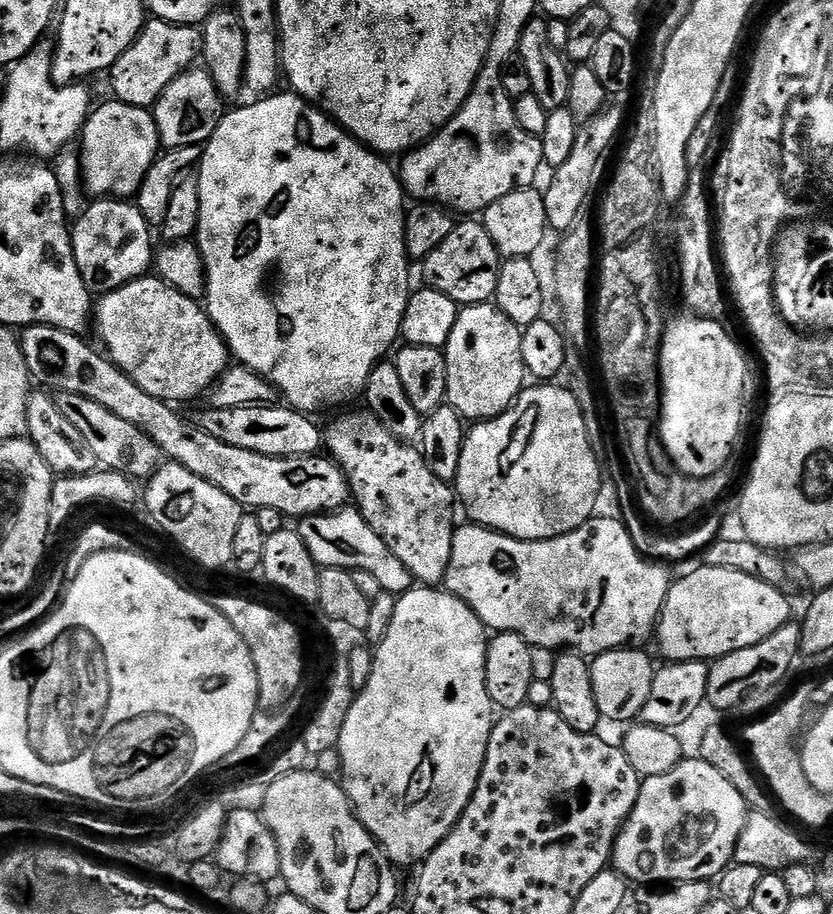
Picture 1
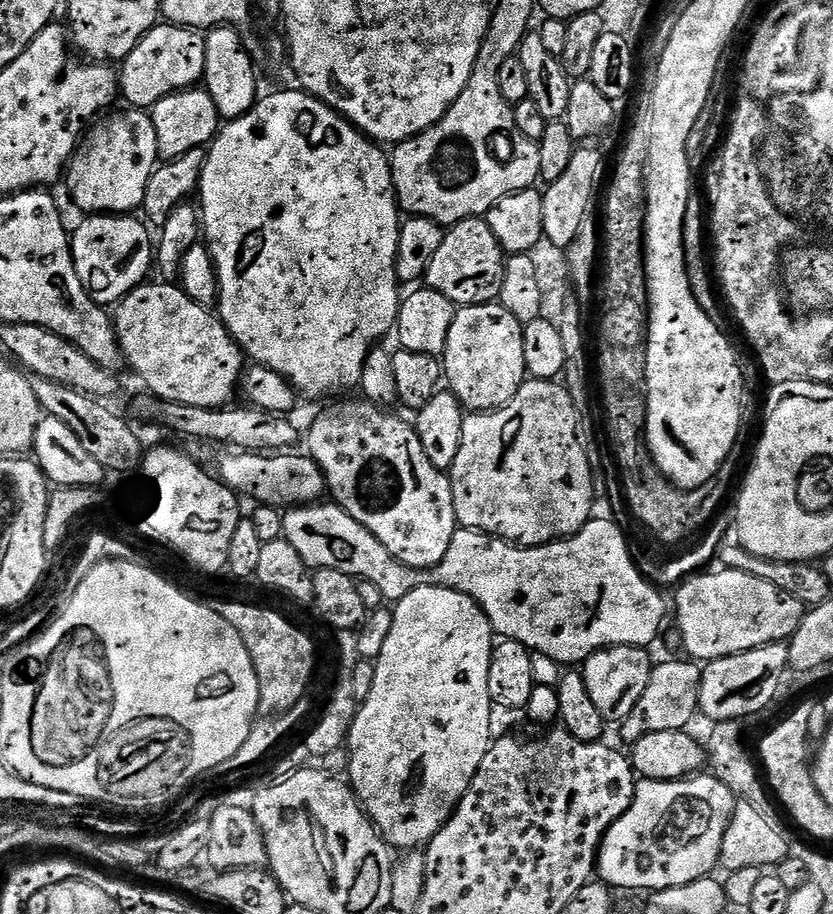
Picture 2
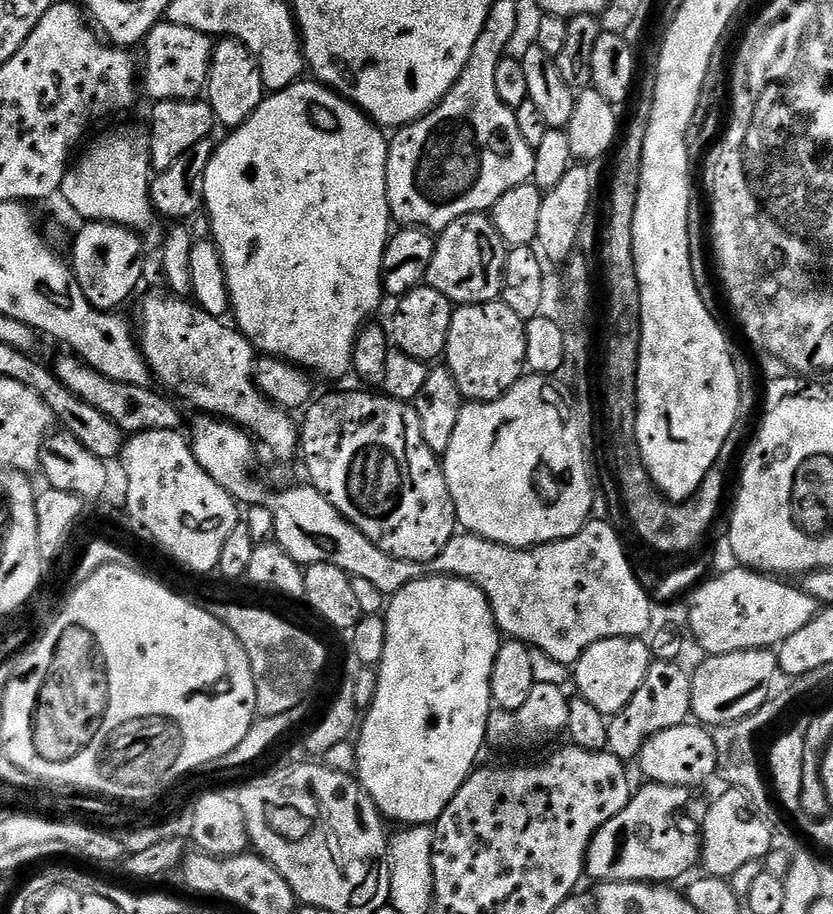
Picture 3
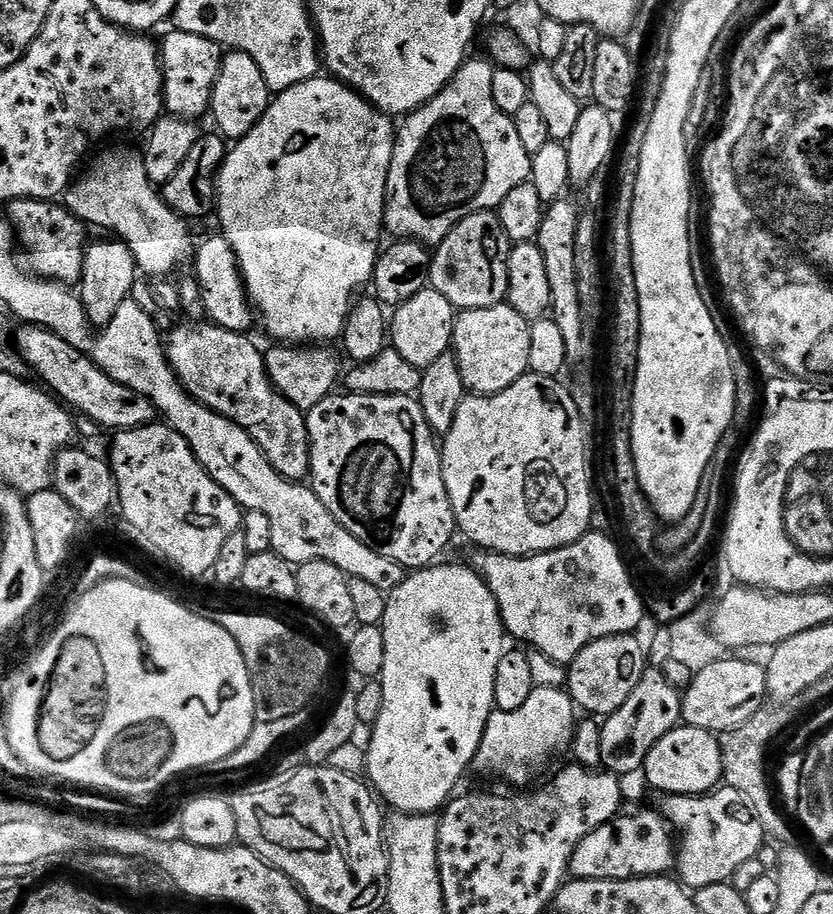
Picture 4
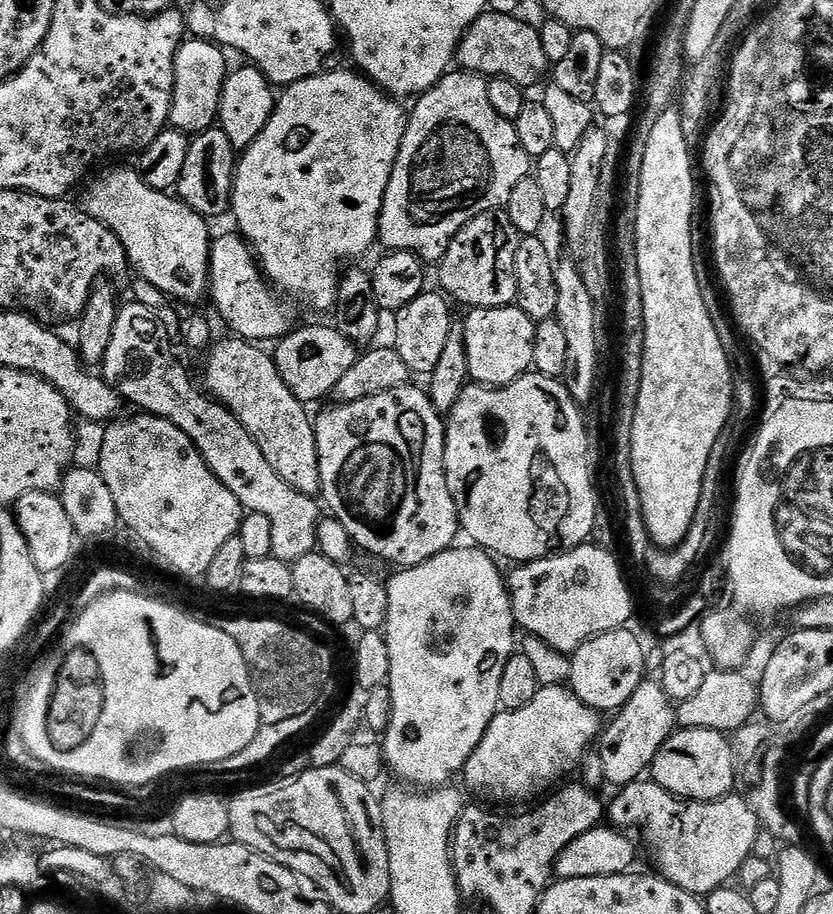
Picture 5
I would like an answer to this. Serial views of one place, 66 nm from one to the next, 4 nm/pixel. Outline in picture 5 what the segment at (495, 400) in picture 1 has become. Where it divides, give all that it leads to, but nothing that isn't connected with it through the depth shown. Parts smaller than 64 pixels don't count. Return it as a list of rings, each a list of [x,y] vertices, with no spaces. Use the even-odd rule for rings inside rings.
[[[518,306],[474,308],[467,315],[462,323],[466,366],[477,385],[505,388],[532,368],[537,321],[531,320]]]

